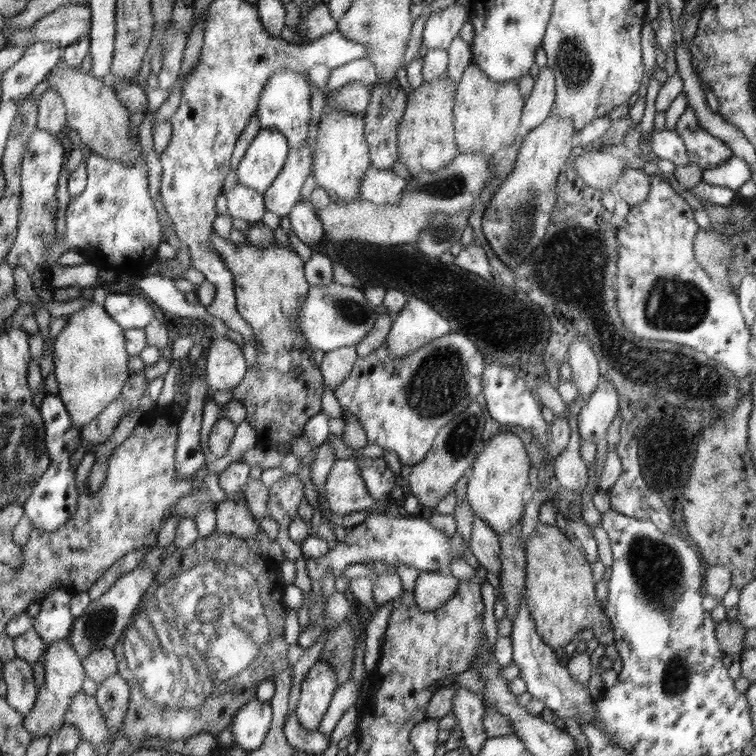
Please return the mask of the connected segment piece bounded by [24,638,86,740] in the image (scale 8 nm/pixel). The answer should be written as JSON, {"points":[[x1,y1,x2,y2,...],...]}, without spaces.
{"points":[[62,639,46,647,45,653,40,658,44,663,45,679,39,690,39,700,30,714,25,715,24,725,27,731,33,736,46,736,54,728,60,728,66,724,65,714,72,702,72,699,83,690,85,670,82,659,78,658,76,651,71,647,69,640]]}

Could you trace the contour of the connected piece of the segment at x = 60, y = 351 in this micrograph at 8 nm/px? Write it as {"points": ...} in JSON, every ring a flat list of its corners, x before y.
{"points":[[91,302,86,308,68,315,68,321,62,332,53,342,54,350,54,376,58,381,58,395,67,405,68,415,74,420,75,427,80,430,95,421,107,406,116,401,123,388,127,384,128,376,128,354,124,348,124,330,110,318,104,306]]}

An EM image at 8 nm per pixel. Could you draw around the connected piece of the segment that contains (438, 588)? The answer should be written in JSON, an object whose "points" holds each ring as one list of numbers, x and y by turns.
{"points":[[436,570,419,572,413,594,423,611,433,611,446,604,456,592,460,581,451,572]]}

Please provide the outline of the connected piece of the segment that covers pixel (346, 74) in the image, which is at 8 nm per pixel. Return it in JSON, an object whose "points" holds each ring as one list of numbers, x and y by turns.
{"points":[[368,58,352,60,344,66,331,69,328,79,328,93,330,91,339,90,346,84,352,82,362,82,366,87,375,87,378,80,378,73,372,62]]}

